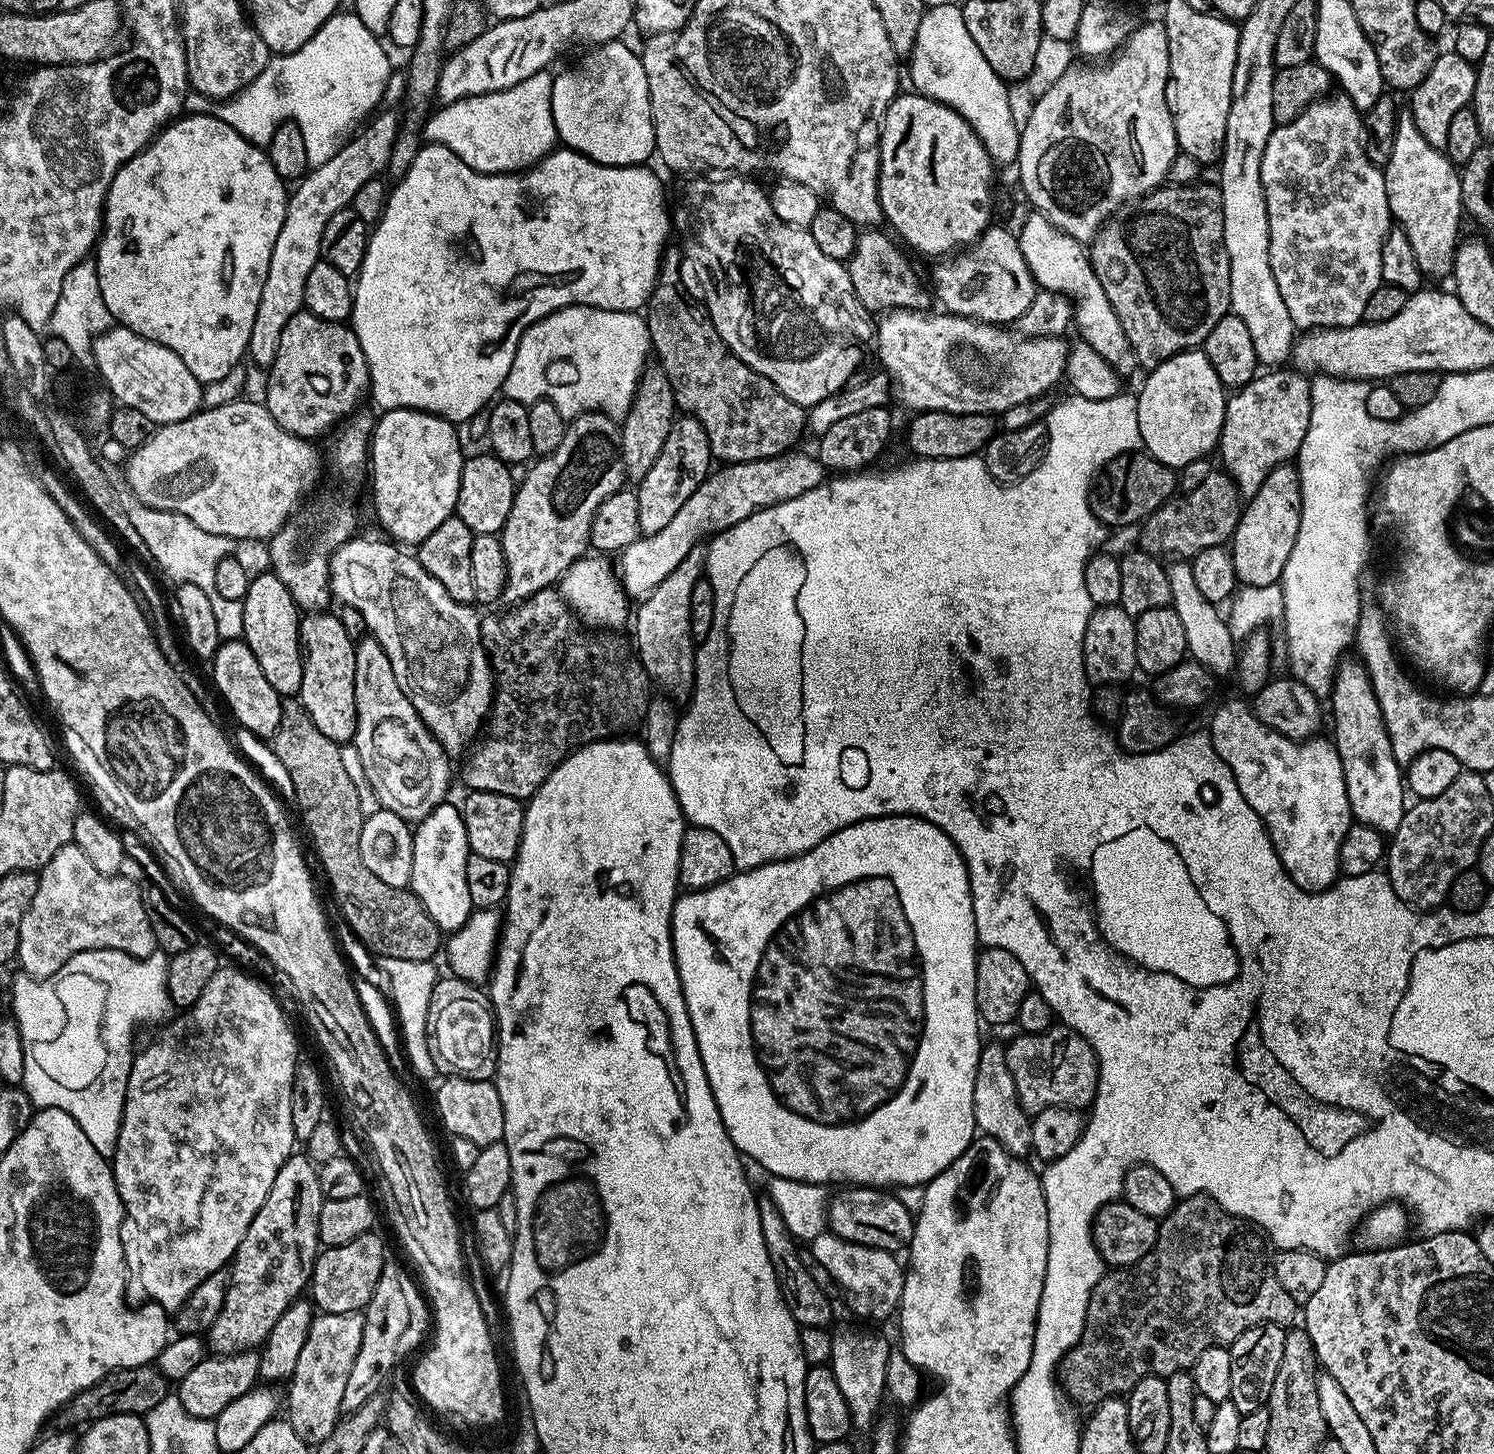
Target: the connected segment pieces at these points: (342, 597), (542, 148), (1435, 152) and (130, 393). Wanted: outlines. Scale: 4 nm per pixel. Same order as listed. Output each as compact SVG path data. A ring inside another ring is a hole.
M360 539L347 540L331 557L333 597L341 605L354 606L366 618L369 633L379 642L382 650L386 650L386 658L390 658L390 666L394 666L394 678L398 678L402 694L410 698L414 710L418 710L422 722L431 732L432 739L438 741L449 754L463 753L481 735L492 711L494 691L492 664L488 661L480 637L477 609L471 604L454 602L454 598L446 594L446 586L429 574L415 555L408 553L407 556L403 547L387 539Z
M545 70L534 74L530 78L526 78L522 82L518 82L516 86L510 86L501 92L491 92L490 94L482 94L481 96L471 96L465 100L459 100L453 104L443 105L439 110L440 113L429 115L424 122L424 130L422 133L425 141L441 144L450 149L454 154L458 154L458 158L462 158L462 162L466 162L466 166L470 166L476 172L522 172L536 164L542 157L547 156L549 152L557 147L558 137L556 127L554 126L554 118L552 117L552 81L554 79L551 71Z
M1404 114L1396 121L1394 134L1394 150L1390 150L1388 163L1383 165L1388 209L1392 212L1393 221L1403 230L1406 238L1410 238L1410 247L1418 257L1418 266L1425 277L1440 280L1451 277L1452 260L1456 257L1456 246L1461 239L1460 216L1464 212L1462 202L1462 186L1457 165L1448 159L1441 149L1430 146L1426 138L1422 138L1418 126L1412 121L1411 115Z
M113 326L98 336L93 346L93 356L96 359L95 371L100 372L101 378L108 383L105 384L107 391L111 392L123 407L133 408L141 414L146 414L146 418L150 418L153 425L173 424L182 419L180 404L196 404L192 406L204 404L204 388L200 380L194 378L194 374L190 374L186 362L182 362L182 358L178 358L174 350L155 344L153 340L142 338L128 328Z

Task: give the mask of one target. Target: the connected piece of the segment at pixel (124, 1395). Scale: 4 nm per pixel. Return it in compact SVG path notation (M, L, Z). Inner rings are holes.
M155 1363L134 1366L133 1368L119 1368L110 1374L103 1376L94 1386L74 1394L70 1402L66 1402L63 1408L56 1413L54 1420L61 1429L76 1430L81 1426L87 1426L98 1418L110 1418L110 1414L134 1414L135 1416L147 1416L162 1398L170 1394L170 1381L160 1373Z

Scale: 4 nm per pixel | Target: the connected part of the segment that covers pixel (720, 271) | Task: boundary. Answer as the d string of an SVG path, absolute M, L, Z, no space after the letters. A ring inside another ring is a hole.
M740 174L716 179L720 180L690 181L684 188L688 208L673 207L670 212L687 267L692 267L704 291L702 303L728 349L746 366L770 378L786 398L810 410L822 398L838 394L857 379L856 371L867 362L868 355L873 355L876 324L860 303L847 267L826 258L809 229L782 222L774 214L771 195L752 181L755 179Z

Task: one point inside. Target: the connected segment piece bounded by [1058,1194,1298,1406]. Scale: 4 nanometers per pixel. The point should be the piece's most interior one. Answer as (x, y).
(1208, 1278)

